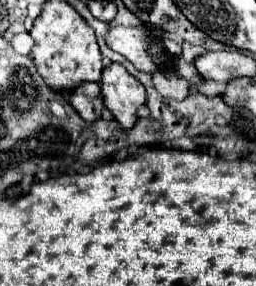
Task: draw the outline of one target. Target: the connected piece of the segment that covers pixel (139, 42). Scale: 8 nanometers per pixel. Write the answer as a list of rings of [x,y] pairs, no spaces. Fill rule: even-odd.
[[[110,26],[110,32],[106,34],[106,44],[114,52],[122,54],[142,72],[156,72],[158,66],[152,62],[152,58],[148,58],[146,52],[148,40],[150,32],[144,26]]]

